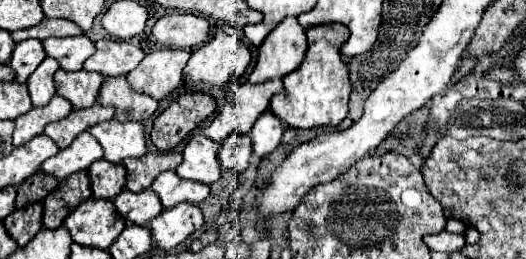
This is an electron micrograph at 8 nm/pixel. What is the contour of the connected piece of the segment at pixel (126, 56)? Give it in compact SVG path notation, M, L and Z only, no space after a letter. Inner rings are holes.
M98 40L96 52L84 62L88 72L100 72L102 76L122 76L134 70L144 58L144 50L120 42L120 40Z

